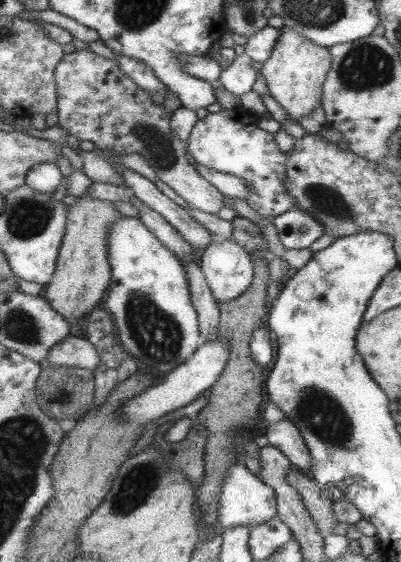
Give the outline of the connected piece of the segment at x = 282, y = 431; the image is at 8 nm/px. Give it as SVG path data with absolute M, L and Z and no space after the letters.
M286 417L280 421L268 423L266 433L268 445L277 448L290 461L293 468L304 470L304 475L310 471L310 454L300 432Z

